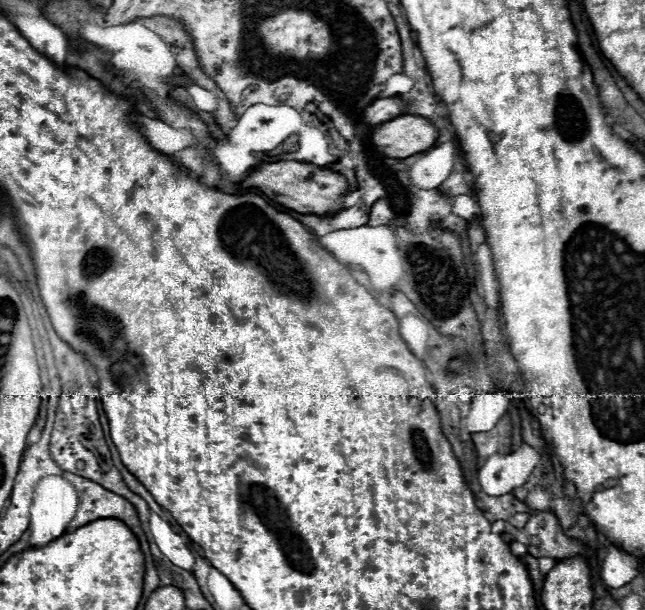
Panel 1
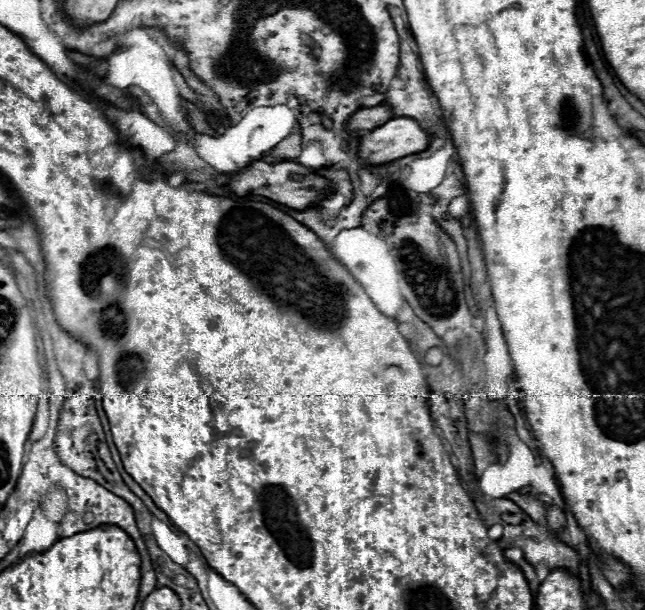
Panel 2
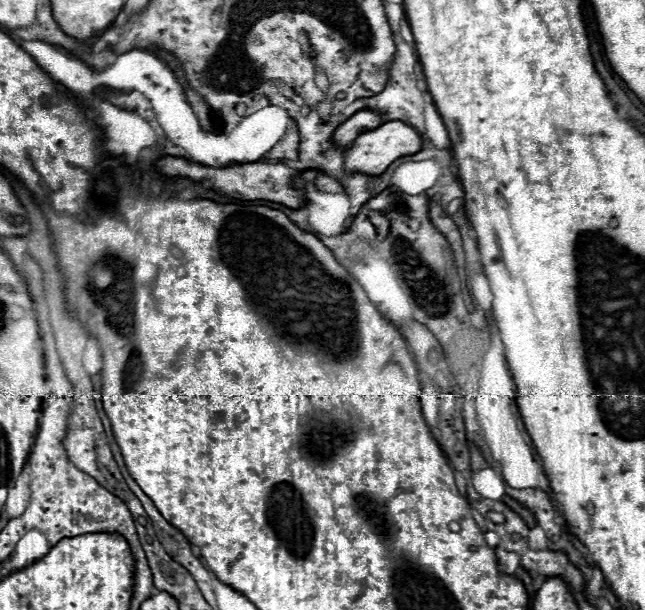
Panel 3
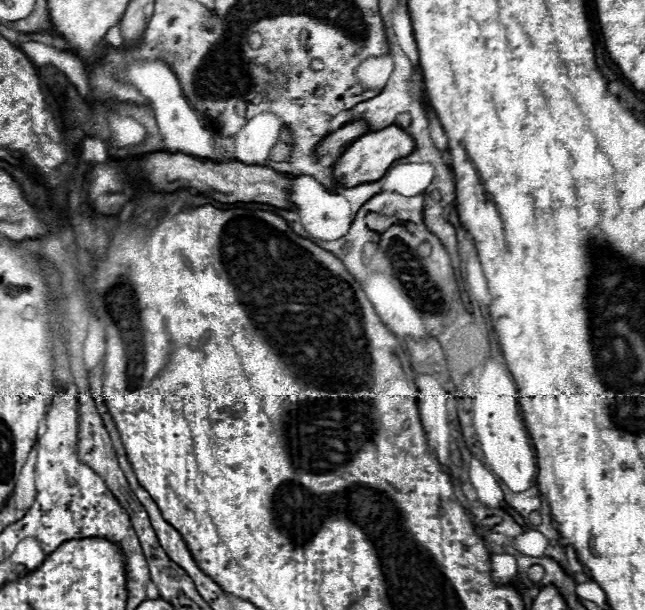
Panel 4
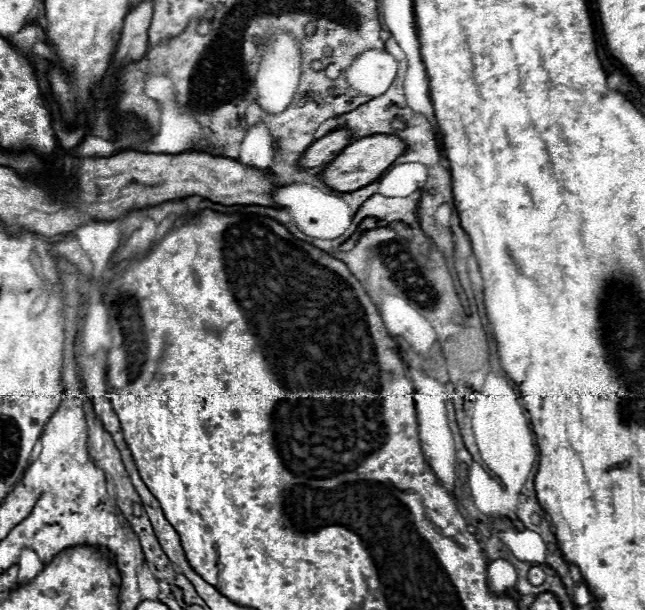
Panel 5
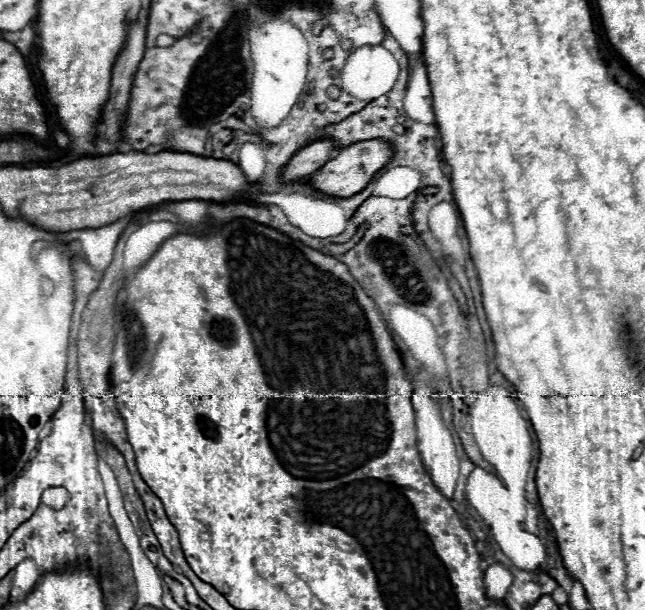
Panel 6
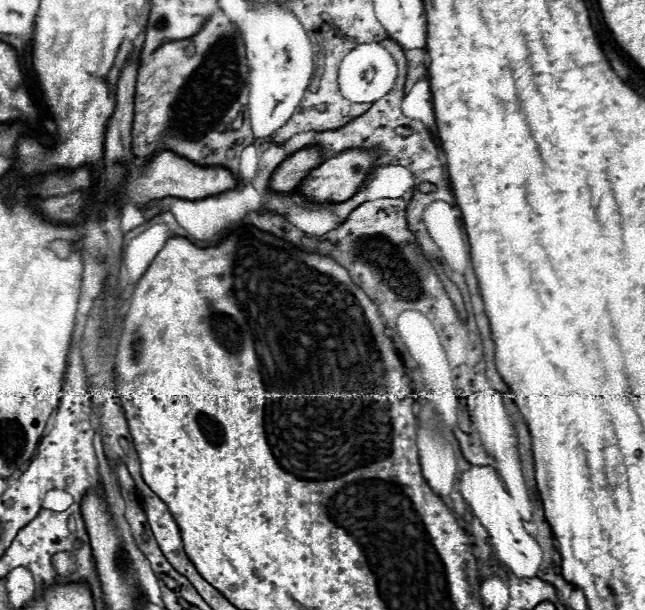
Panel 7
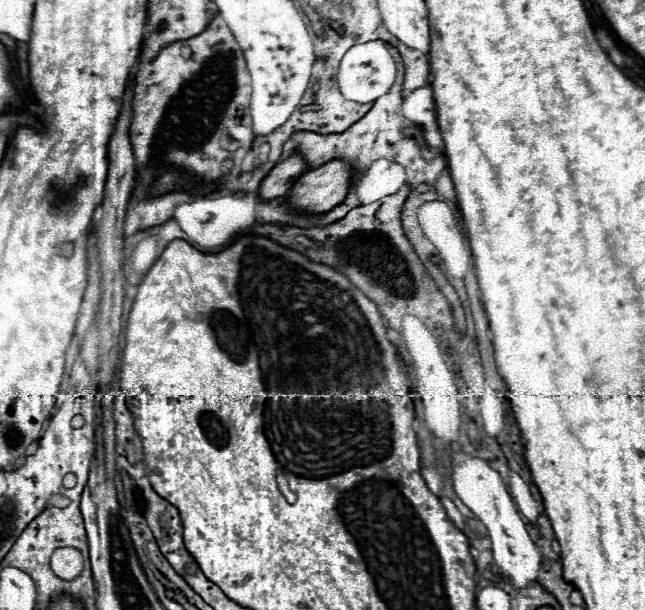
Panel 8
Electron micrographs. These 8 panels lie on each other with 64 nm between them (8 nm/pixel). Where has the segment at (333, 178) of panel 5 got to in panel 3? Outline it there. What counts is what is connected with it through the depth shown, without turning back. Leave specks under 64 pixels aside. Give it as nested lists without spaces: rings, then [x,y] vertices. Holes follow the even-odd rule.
[[[390,120],[370,132],[360,134],[354,140],[354,144],[348,148],[344,168],[350,172],[362,172],[368,176],[380,176],[396,158],[416,154],[420,148],[422,148],[422,136],[414,126],[410,126],[402,120]]]

